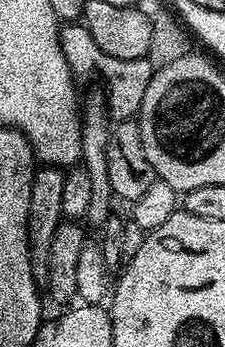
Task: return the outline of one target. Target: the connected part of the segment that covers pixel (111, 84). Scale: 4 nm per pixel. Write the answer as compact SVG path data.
M69 21L60 28L61 48L63 49L63 57L67 61L69 70L74 76L81 75L102 75L105 78L104 90L107 92L108 113L114 120L132 119L138 114L143 105L143 93L149 91L151 85L151 77L155 74L154 64L149 64L148 58L132 59L131 61L123 61L119 57L107 57L107 53L103 53L103 49L99 49L99 45L95 45L95 41L91 37L91 33L80 22Z

